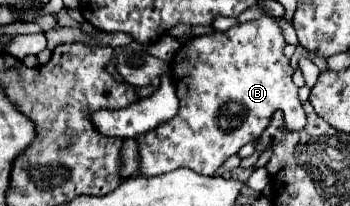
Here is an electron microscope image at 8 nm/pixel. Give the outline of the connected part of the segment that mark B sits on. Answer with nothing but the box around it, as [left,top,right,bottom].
[138,16,306,176]

